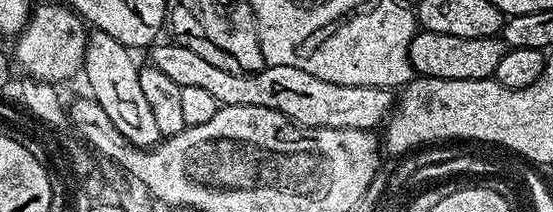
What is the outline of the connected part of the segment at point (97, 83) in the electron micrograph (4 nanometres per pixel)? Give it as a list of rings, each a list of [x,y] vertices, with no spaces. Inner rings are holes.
[[[94,29],[86,38],[82,69],[84,77],[86,73],[86,85],[90,88],[89,96],[104,109],[127,143],[140,149],[148,149],[163,140],[163,136],[160,127],[156,127],[156,118],[140,88],[140,65],[139,62],[134,62],[134,57],[135,54],[124,43],[112,39],[112,35],[104,35],[104,31]]]

